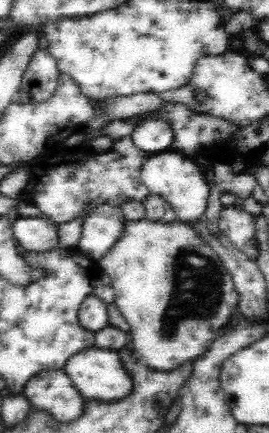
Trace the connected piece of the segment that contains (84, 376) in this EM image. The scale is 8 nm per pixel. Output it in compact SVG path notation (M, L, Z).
M94 345L83 352L75 353L75 356L67 361L63 371L71 378L79 394L87 400L115 403L115 401L122 401L133 391L133 378L123 366L122 357L119 357L117 351L101 349Z

